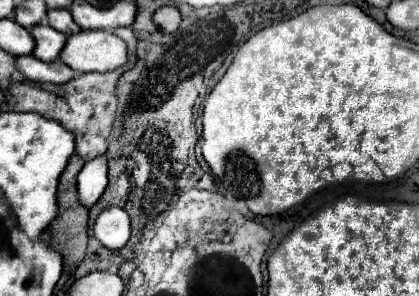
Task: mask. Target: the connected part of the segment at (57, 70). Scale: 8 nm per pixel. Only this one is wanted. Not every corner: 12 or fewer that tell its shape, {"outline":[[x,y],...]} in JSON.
{"outline":[[16,58],[18,70],[32,82],[64,84],[74,70],[64,62]]}

